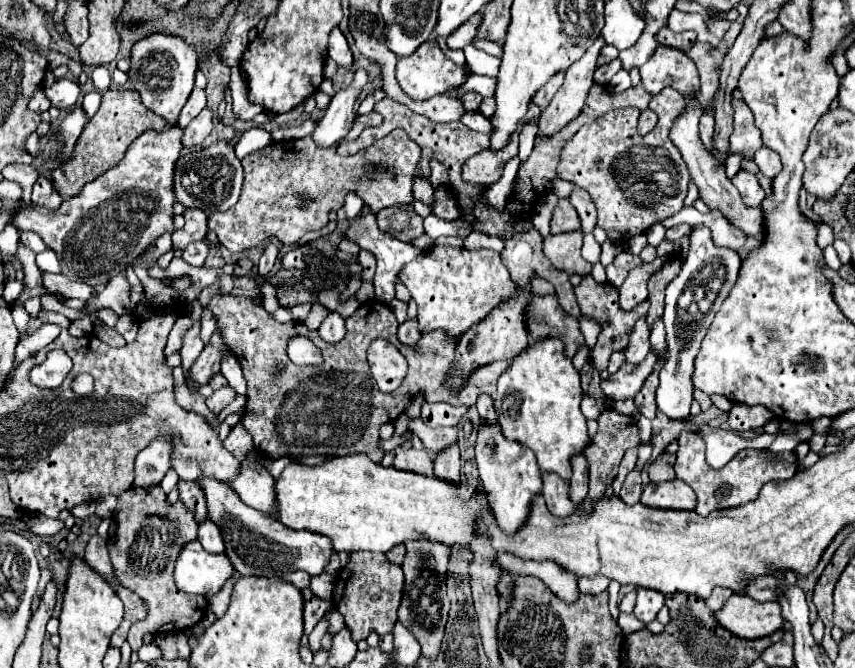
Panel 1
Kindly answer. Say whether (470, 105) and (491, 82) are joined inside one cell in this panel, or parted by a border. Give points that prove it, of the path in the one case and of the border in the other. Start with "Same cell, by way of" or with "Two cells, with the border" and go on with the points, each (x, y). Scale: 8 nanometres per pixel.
Two cells, with the border (460, 99), (465, 93), (469, 91), (477, 92), (484, 98)

